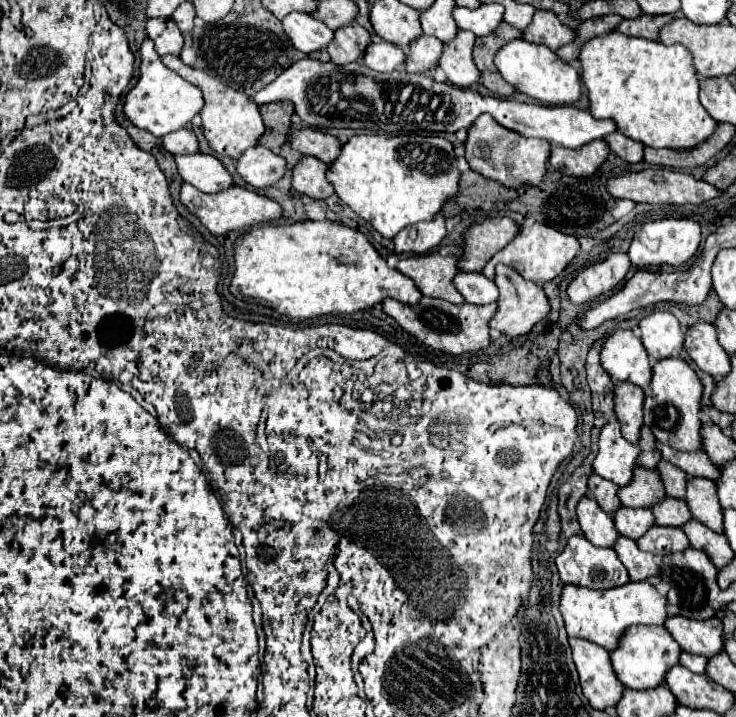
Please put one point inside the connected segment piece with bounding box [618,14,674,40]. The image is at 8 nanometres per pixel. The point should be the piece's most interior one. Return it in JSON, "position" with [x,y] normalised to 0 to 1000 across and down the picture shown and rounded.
{"position":[880,36]}

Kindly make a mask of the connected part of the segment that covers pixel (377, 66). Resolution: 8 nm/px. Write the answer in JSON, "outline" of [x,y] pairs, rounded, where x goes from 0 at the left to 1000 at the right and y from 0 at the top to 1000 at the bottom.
{"outline":[[[508,50],[505,61],[497,67],[492,89],[514,100],[535,100],[552,89],[549,84],[552,84],[552,73],[546,67]]]}

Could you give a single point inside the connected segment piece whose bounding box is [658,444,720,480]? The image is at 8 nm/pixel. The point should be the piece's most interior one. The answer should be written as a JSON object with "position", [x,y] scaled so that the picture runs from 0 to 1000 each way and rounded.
{"position":[943,646]}

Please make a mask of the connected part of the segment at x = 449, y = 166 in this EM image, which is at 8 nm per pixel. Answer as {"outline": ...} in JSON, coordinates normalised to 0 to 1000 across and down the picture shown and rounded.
{"outline":[[[486,187],[478,190],[454,229],[448,229],[446,251],[451,254],[457,271],[467,285],[473,285],[489,304],[503,310],[522,332],[535,332],[541,321],[587,307],[601,296],[603,285],[622,273],[622,220],[617,215],[614,198],[601,190],[524,190],[524,187]]]}

